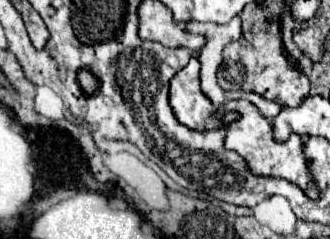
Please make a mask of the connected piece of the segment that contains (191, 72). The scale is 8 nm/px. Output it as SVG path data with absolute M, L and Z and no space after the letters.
M192 58L186 68L170 80L170 108L178 122L196 132L218 128L220 120L214 118L210 100L200 90L200 62Z

